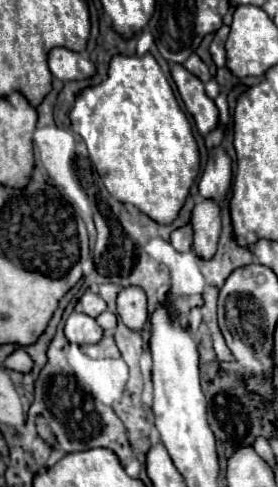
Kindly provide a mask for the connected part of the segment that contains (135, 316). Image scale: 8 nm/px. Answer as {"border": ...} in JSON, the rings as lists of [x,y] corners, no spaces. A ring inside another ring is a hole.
{"border":[[[137,286],[123,288],[117,296],[117,314],[129,330],[141,332],[147,322],[147,298]]]}

